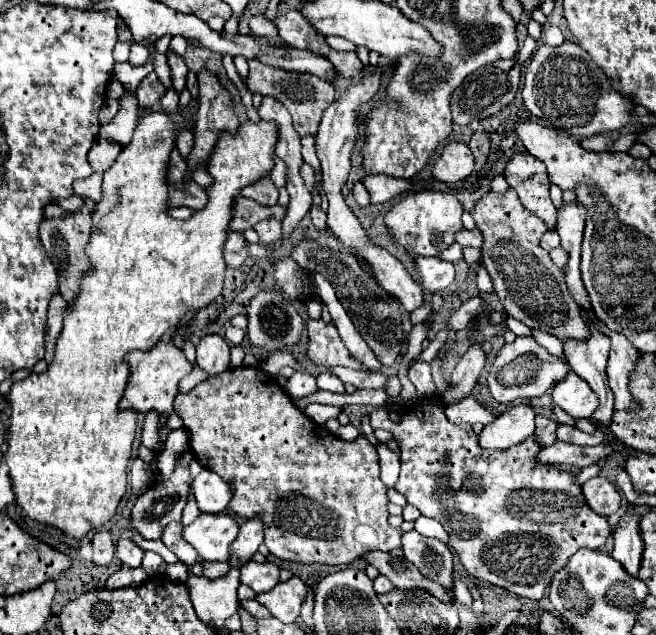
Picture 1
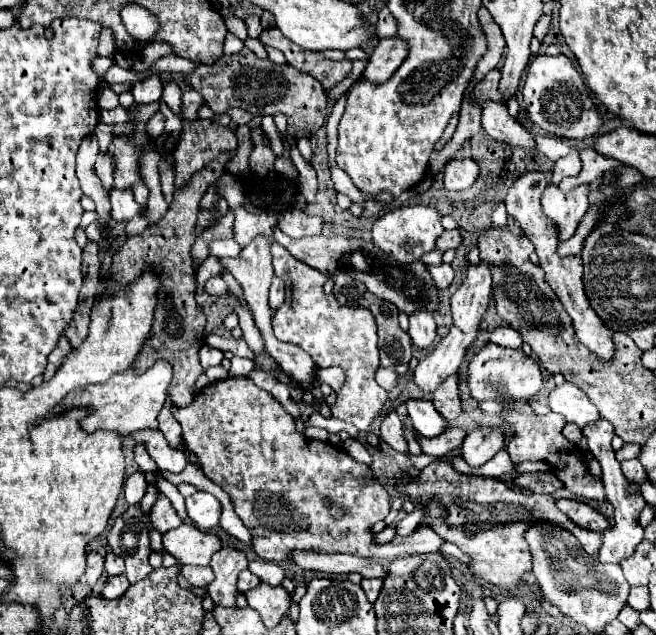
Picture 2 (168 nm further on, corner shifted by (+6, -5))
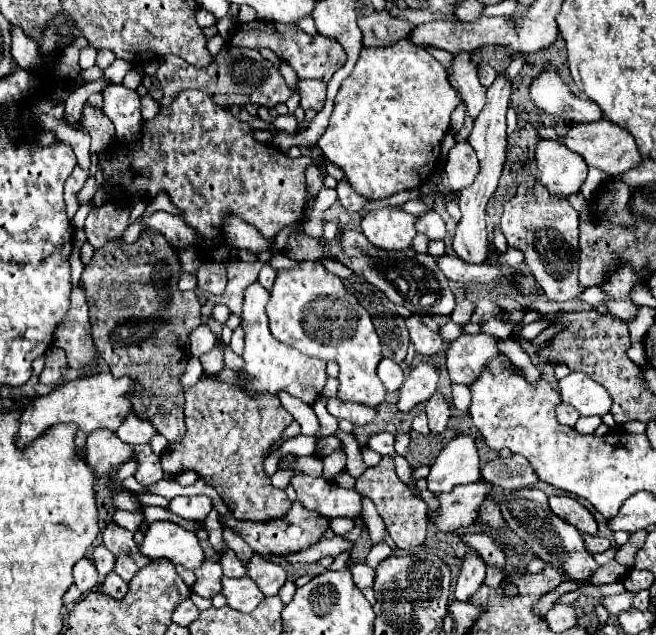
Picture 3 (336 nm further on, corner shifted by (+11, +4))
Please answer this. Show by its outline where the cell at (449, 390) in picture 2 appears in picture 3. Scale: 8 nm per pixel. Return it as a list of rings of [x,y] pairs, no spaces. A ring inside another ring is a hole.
[[[434,393],[426,401],[426,415],[428,415],[430,433],[432,435],[442,435],[446,431],[448,419],[450,419],[450,405],[448,405],[448,401],[442,395]]]

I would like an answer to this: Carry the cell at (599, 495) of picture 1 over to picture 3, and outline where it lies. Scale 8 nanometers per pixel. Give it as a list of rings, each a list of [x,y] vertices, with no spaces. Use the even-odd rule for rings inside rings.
[[[550,497],[550,509],[558,517],[564,517],[564,521],[572,523],[580,533],[596,535],[598,525],[596,525],[592,513],[584,505],[580,505],[576,499],[572,499],[572,497]]]

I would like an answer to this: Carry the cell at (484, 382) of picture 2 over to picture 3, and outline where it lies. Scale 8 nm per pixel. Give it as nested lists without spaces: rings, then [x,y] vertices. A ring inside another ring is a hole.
[[[460,335],[446,351],[446,369],[452,383],[470,385],[486,369],[486,361],[496,357],[498,339],[492,335]]]

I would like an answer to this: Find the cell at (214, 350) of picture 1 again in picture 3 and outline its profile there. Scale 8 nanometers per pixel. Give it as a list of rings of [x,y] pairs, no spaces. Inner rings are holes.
[[[198,325],[196,329],[192,329],[192,337],[188,337],[188,341],[190,341],[190,353],[194,357],[200,357],[202,353],[208,353],[210,349],[214,349],[218,339],[208,325]]]

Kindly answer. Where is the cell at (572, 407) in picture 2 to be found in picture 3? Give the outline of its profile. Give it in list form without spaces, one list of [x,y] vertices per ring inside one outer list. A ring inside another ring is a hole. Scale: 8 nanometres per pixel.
[[[570,373],[560,383],[560,397],[564,403],[572,405],[580,415],[606,415],[610,411],[610,395],[600,383],[592,381],[584,373]]]

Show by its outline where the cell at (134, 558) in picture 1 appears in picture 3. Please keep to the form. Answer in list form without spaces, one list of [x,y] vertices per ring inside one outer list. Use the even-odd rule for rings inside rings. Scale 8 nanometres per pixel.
[[[98,545],[92,553],[92,563],[98,569],[98,573],[102,577],[106,577],[114,569],[114,555],[104,545]]]

